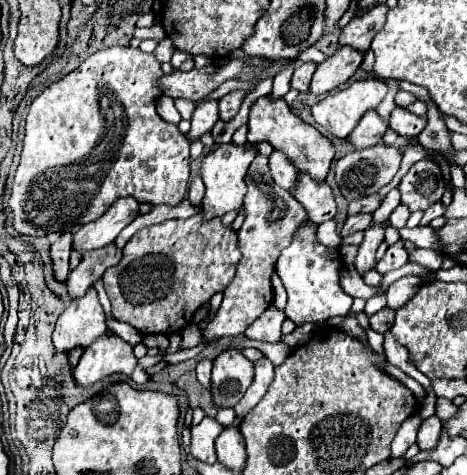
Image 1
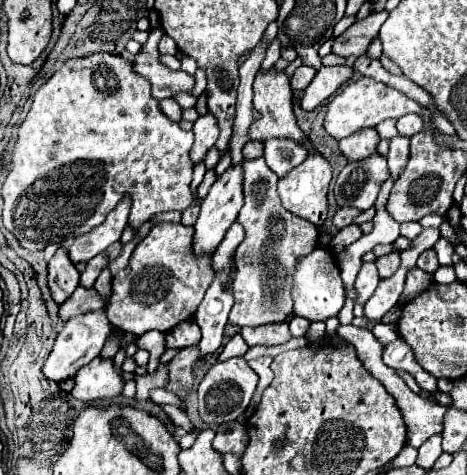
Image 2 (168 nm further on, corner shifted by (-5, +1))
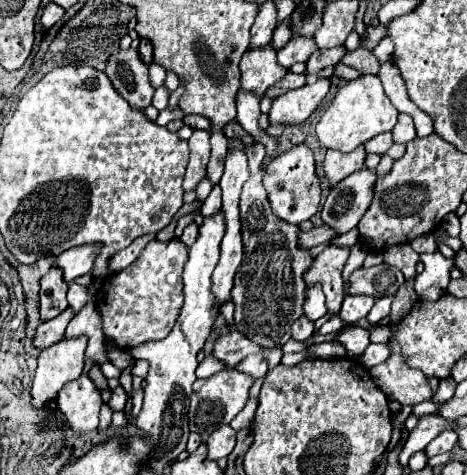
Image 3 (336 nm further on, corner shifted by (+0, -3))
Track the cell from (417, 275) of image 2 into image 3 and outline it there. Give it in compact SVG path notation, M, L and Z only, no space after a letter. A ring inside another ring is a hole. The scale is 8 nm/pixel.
M395 244L395 246L389 246L383 250L383 260L387 264L393 264L397 266L405 280L411 280L417 276L415 272L415 264L419 262L419 254L409 246L409 244Z

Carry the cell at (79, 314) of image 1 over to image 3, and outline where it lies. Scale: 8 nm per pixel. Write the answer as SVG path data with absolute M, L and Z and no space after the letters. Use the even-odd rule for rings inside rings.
M77 336L59 340L57 344L41 350L31 386L35 408L41 408L49 398L55 398L67 382L81 376L85 366L85 348L87 336Z

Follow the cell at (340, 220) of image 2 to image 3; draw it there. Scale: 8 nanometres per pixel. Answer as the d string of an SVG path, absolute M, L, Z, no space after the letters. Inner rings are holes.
M325 224L325 226L321 226L321 228L313 228L313 230L309 230L309 232L301 232L299 244L301 244L303 248L313 248L313 246L317 246L317 244L331 242L335 236L337 236L337 232L335 232L333 228L327 228L327 224Z

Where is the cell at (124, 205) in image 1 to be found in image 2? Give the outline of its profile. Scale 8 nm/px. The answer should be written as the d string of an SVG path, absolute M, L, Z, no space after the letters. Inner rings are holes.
M122 200L118 204L116 210L110 212L110 216L106 218L104 224L100 224L98 228L94 228L92 232L88 234L82 234L78 236L72 246L68 248L68 254L70 254L70 260L74 264L78 262L88 262L90 258L94 258L96 254L104 252L110 244L118 242L124 228L126 228L126 220L128 220L128 214L130 214L130 200Z

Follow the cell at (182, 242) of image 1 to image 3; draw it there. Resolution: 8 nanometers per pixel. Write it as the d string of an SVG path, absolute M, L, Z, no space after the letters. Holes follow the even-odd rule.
M179 238L169 242L151 240L131 266L117 274L109 274L103 280L95 304L99 306L103 318L105 336L119 348L129 350L149 340L163 340L171 332L183 304L181 272L185 256L185 244Z

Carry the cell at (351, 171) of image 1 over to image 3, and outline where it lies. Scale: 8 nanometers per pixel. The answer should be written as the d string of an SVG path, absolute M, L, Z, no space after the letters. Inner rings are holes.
M363 168L333 186L321 210L323 222L337 228L339 234L357 226L373 200L375 180L375 172Z

